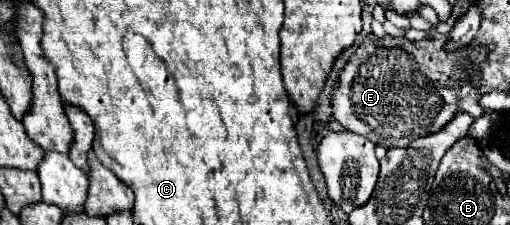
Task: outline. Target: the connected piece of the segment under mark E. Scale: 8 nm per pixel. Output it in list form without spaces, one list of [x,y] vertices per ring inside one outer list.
[[[446,35],[418,43],[406,37],[366,37],[340,73],[332,97],[334,119],[344,129],[386,149],[408,145],[418,137],[440,131],[458,111],[466,111],[478,119],[484,113],[478,105],[480,91],[472,85],[458,89],[458,81],[470,63],[486,61],[486,51],[480,47],[462,47],[450,53],[444,51],[444,43]]]

